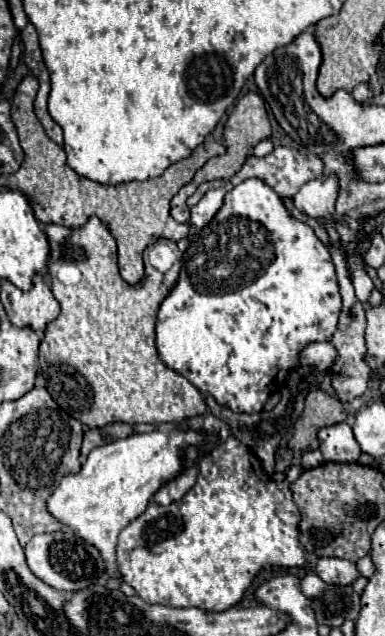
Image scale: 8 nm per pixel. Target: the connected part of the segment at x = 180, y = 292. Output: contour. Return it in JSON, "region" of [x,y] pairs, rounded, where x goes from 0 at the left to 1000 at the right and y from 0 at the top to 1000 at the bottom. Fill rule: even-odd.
{"region":[[[639,281],[623,291],[613,291],[597,303],[587,303],[577,329],[561,335],[551,351],[540,351],[540,357],[504,366],[504,373],[494,376],[488,392],[478,395],[473,410],[478,414],[473,414],[468,439],[462,439],[457,451],[442,458],[442,464],[426,470],[426,476],[416,480],[416,489],[410,489],[405,546],[410,546],[416,564],[442,580],[478,590],[525,618],[545,618],[561,627],[566,637],[582,637],[582,640],[592,640],[603,646],[675,646],[681,637],[691,634],[712,602],[727,608],[738,602],[732,596],[743,596],[748,583],[758,577],[774,577],[769,552],[779,552],[779,546],[795,546],[810,536],[852,536],[862,530],[862,520],[873,520],[888,470],[883,470],[883,461],[878,461],[878,442],[873,442],[868,414],[857,407],[857,395],[826,379],[826,373],[816,369],[816,363],[800,354],[764,344],[743,332],[727,310],[681,281]]]}

